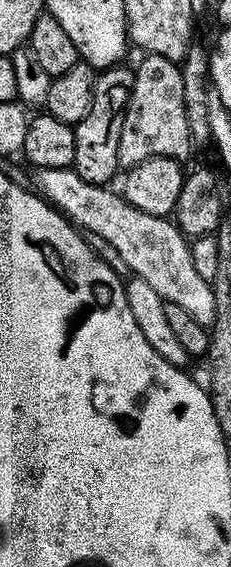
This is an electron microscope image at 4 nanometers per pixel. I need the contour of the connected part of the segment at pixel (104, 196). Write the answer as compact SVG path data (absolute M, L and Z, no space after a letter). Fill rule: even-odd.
M45 167L35 169L33 175L34 188L48 205L55 206L72 225L86 231L92 238L100 237L123 260L125 268L132 269L130 272L134 276L153 286L153 291L161 295L163 302L178 303L184 311L193 315L193 319L197 319L197 323L208 327L214 323L212 282L201 279L200 273L193 267L188 238L174 220L137 211L137 207L127 204L116 190L114 193L114 188L85 183L74 167Z

